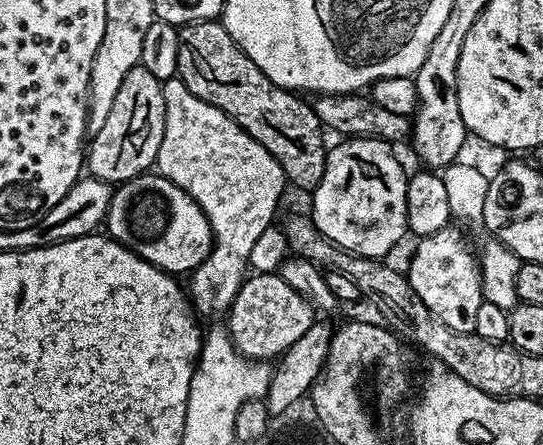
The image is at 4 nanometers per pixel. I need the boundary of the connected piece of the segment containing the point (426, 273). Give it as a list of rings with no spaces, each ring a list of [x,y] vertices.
[[[456,224],[443,226],[438,232],[419,239],[415,243],[416,251],[412,254],[412,263],[406,269],[408,283],[418,292],[418,300],[454,332],[474,334],[478,308],[483,304],[482,280],[477,259],[468,251],[464,243],[464,234]]]

